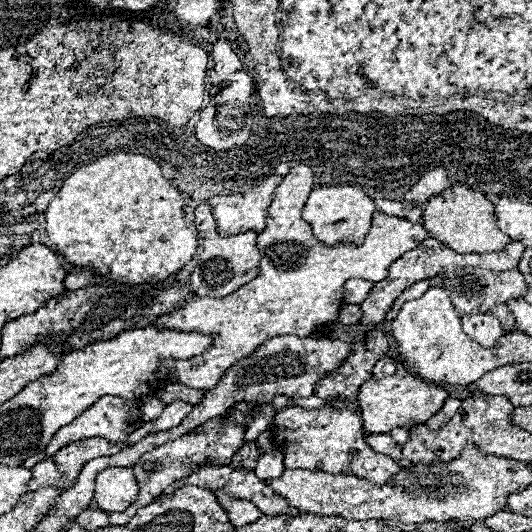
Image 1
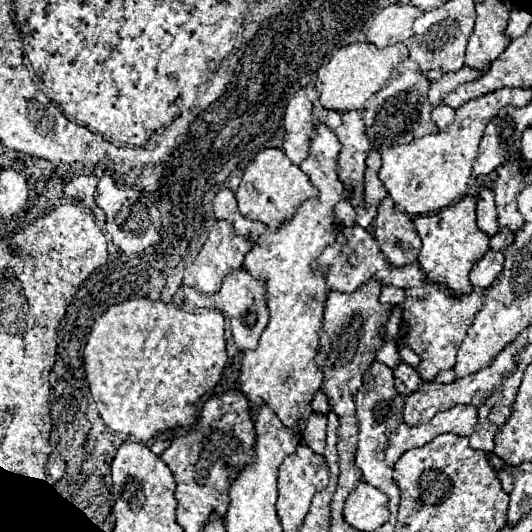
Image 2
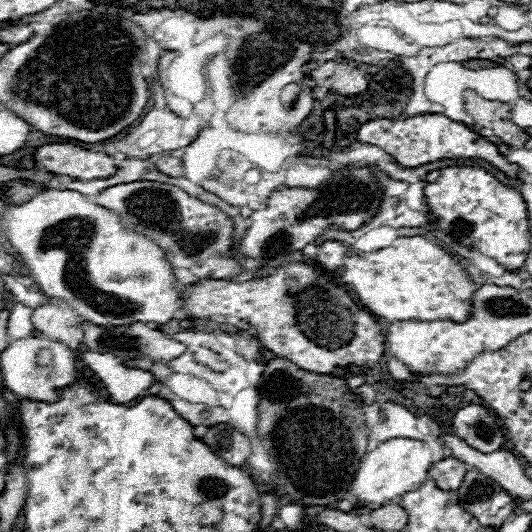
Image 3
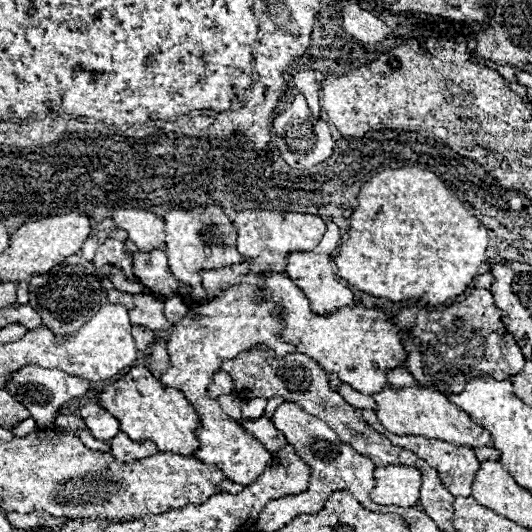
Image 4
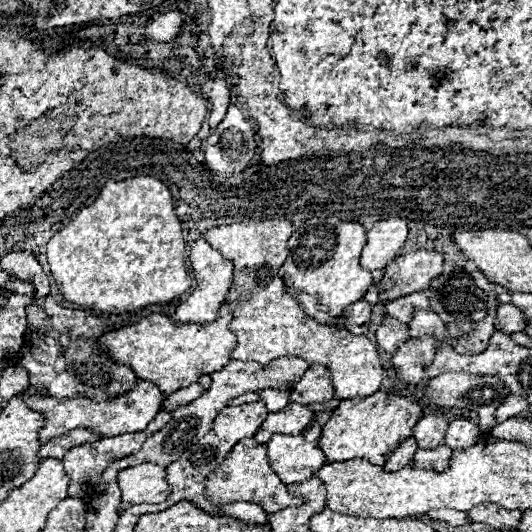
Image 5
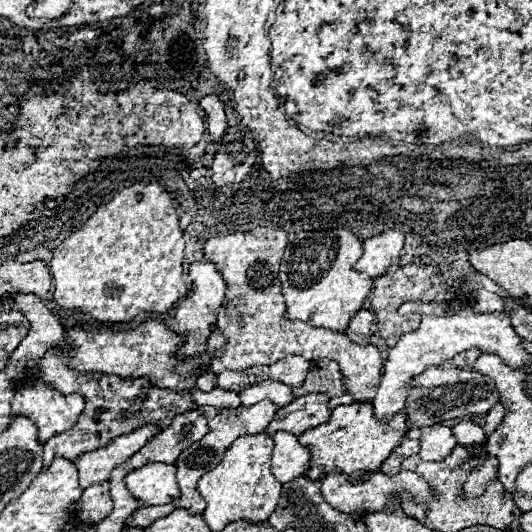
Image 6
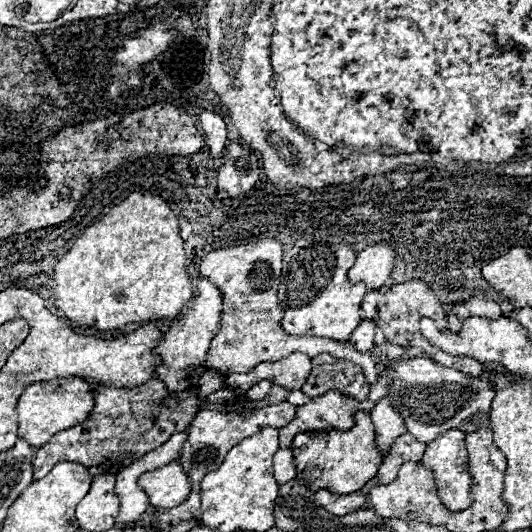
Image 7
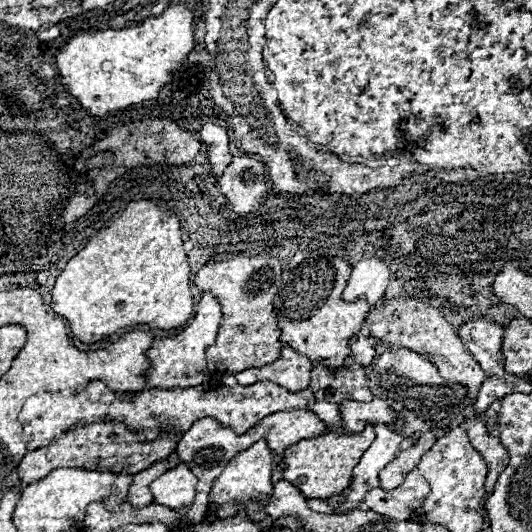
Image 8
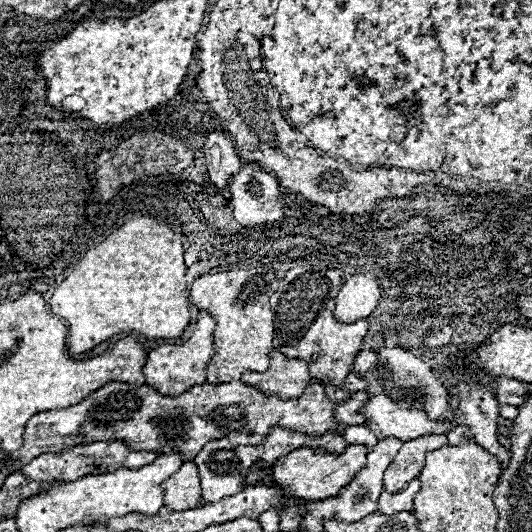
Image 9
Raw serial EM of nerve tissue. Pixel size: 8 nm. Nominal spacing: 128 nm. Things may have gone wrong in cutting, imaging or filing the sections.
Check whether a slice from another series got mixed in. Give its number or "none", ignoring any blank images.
3

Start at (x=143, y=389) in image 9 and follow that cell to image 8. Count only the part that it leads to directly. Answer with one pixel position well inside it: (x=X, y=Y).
(x=47, y=416)

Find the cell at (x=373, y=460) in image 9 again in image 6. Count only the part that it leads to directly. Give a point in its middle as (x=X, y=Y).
(x=440, y=337)

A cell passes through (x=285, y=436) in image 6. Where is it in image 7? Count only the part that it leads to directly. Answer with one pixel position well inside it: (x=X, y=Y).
(x=284, y=464)

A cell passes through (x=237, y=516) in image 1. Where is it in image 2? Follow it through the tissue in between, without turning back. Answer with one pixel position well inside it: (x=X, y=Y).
(x=384, y=440)

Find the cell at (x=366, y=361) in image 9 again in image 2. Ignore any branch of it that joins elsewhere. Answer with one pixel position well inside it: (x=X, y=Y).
(x=346, y=215)

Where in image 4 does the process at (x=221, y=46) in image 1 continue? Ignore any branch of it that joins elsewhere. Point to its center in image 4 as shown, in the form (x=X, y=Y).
(x=309, y=81)

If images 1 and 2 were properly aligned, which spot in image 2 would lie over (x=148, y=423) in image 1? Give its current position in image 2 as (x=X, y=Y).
(x=327, y=453)

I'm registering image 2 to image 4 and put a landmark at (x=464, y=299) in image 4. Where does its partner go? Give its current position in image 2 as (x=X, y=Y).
(x=179, y=448)

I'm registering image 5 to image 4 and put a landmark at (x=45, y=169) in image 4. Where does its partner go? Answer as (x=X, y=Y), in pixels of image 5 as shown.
(x=486, y=169)

